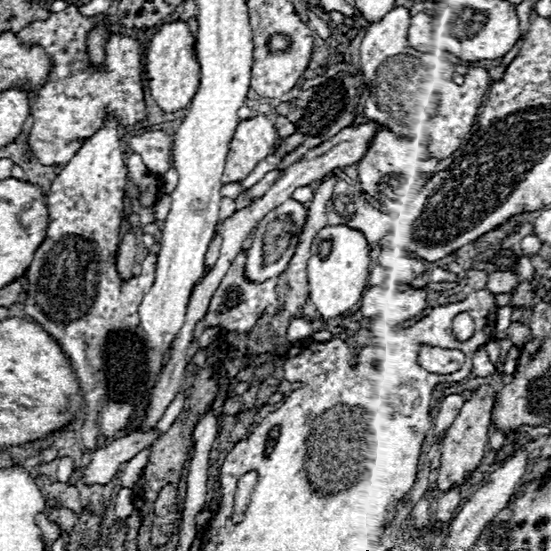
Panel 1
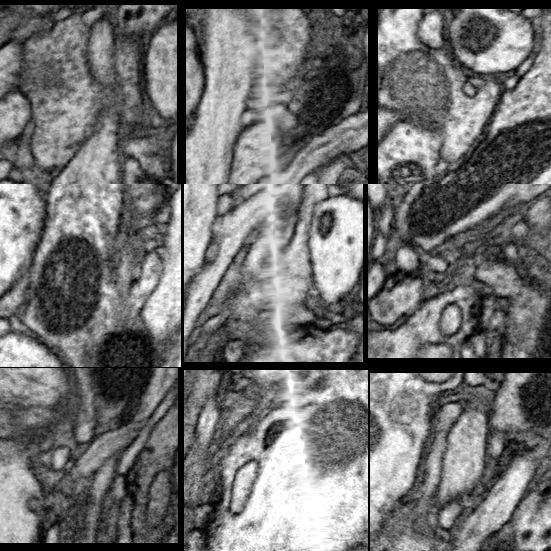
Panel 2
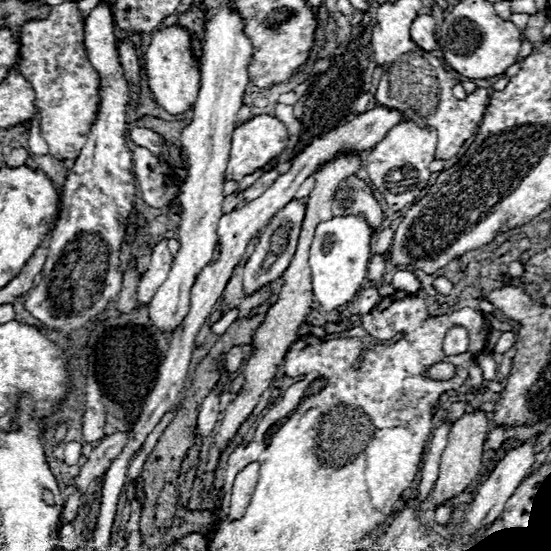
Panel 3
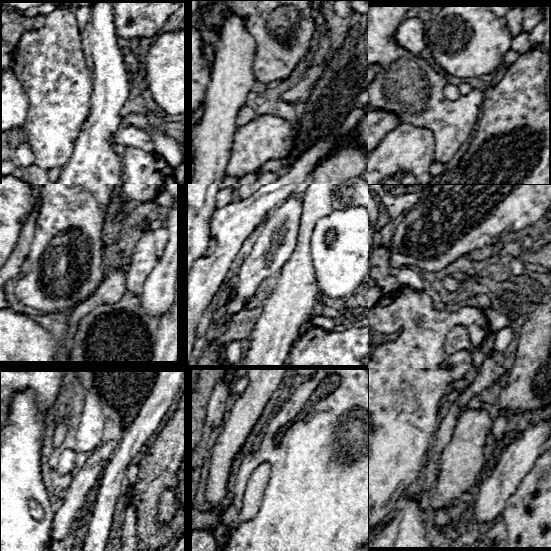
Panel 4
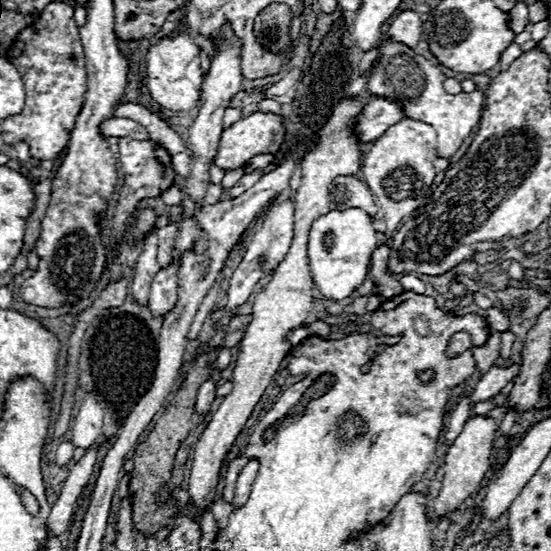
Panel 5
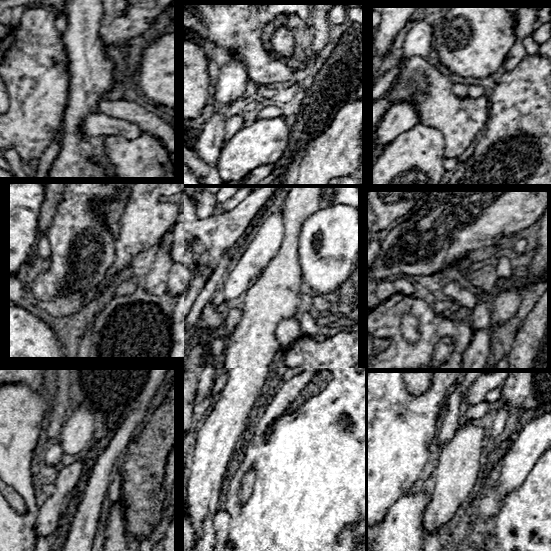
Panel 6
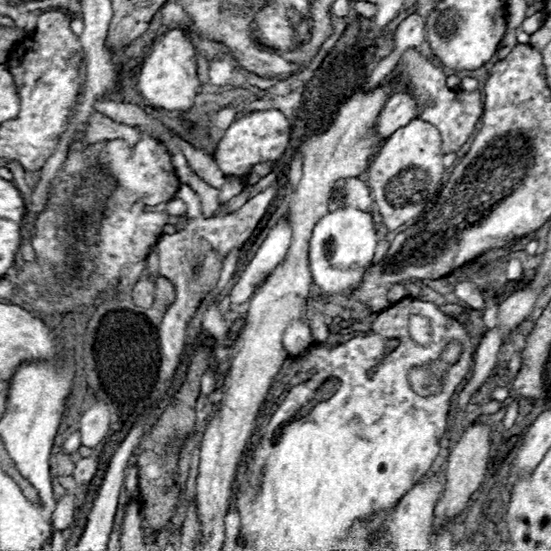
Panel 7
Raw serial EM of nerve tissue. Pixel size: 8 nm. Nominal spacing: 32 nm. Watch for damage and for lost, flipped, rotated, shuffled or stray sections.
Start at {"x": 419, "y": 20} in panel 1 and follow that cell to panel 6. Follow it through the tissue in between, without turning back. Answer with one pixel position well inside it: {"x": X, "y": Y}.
{"x": 420, "y": 41}

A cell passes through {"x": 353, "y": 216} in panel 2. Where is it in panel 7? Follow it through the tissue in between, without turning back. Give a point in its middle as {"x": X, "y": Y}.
{"x": 342, "y": 246}

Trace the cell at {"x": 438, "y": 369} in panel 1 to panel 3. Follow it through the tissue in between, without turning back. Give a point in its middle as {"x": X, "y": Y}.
{"x": 443, "y": 371}

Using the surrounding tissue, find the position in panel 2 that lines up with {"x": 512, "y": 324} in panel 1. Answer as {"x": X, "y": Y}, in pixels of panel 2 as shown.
{"x": 497, "y": 314}

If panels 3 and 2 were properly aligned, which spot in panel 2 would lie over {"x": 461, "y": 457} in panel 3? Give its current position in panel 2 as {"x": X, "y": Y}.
{"x": 464, "y": 460}

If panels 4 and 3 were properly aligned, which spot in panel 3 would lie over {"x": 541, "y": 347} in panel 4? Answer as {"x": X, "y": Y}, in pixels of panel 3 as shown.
{"x": 539, "y": 351}

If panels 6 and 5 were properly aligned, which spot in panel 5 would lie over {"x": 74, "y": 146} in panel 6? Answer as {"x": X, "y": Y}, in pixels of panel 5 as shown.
{"x": 84, "y": 147}

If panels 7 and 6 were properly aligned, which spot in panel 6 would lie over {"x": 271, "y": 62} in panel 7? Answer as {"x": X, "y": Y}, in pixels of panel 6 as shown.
{"x": 277, "y": 73}

